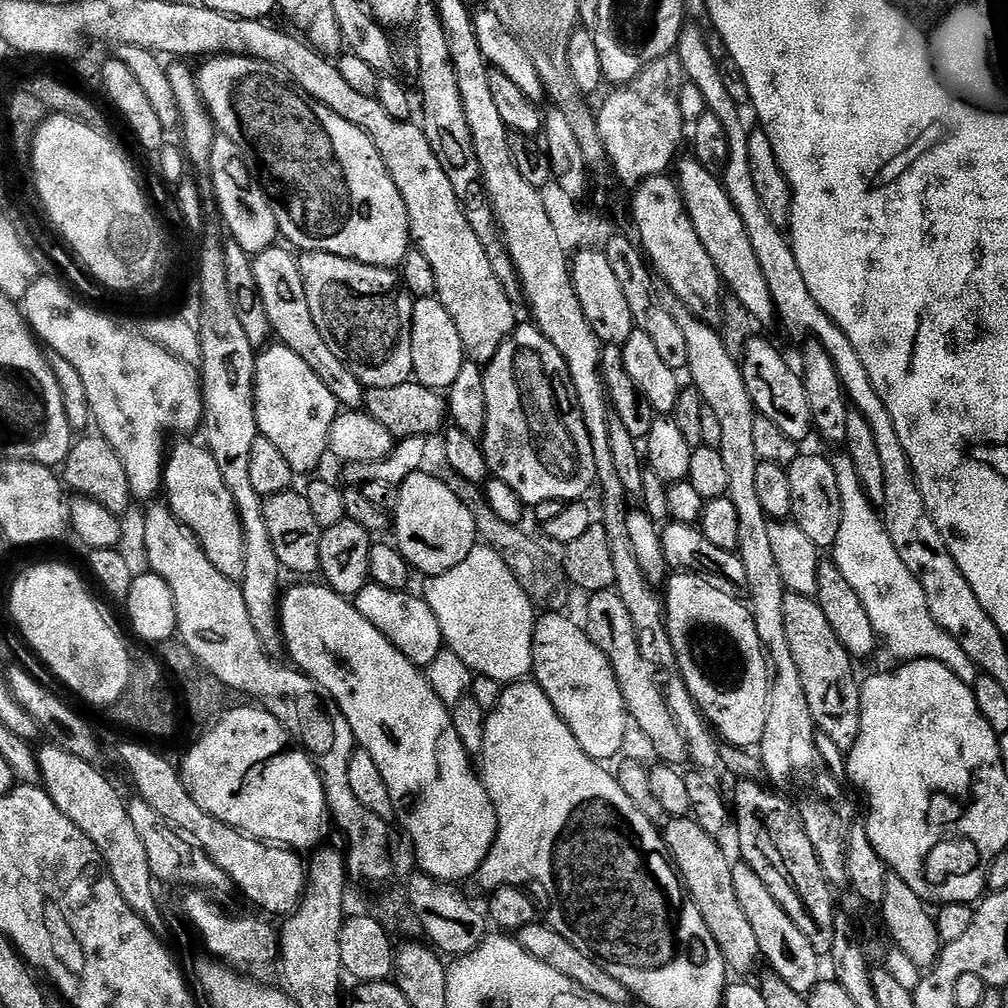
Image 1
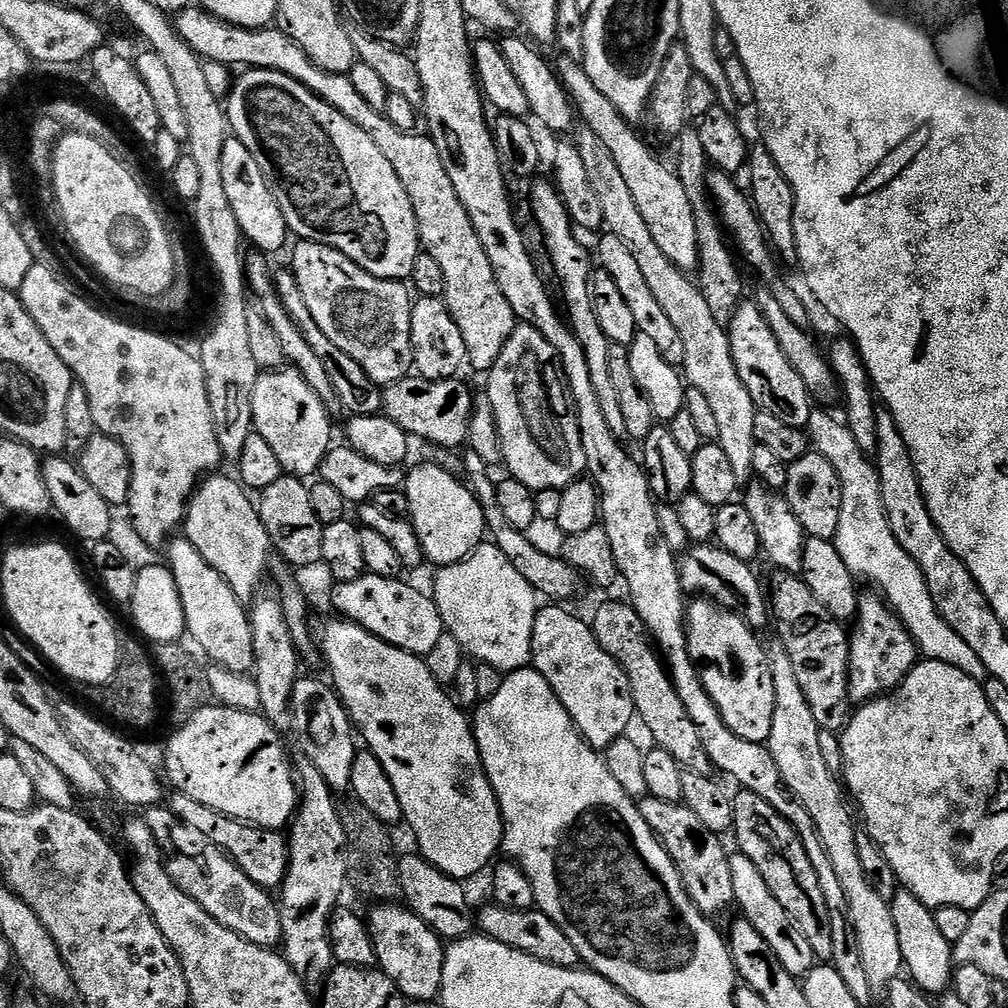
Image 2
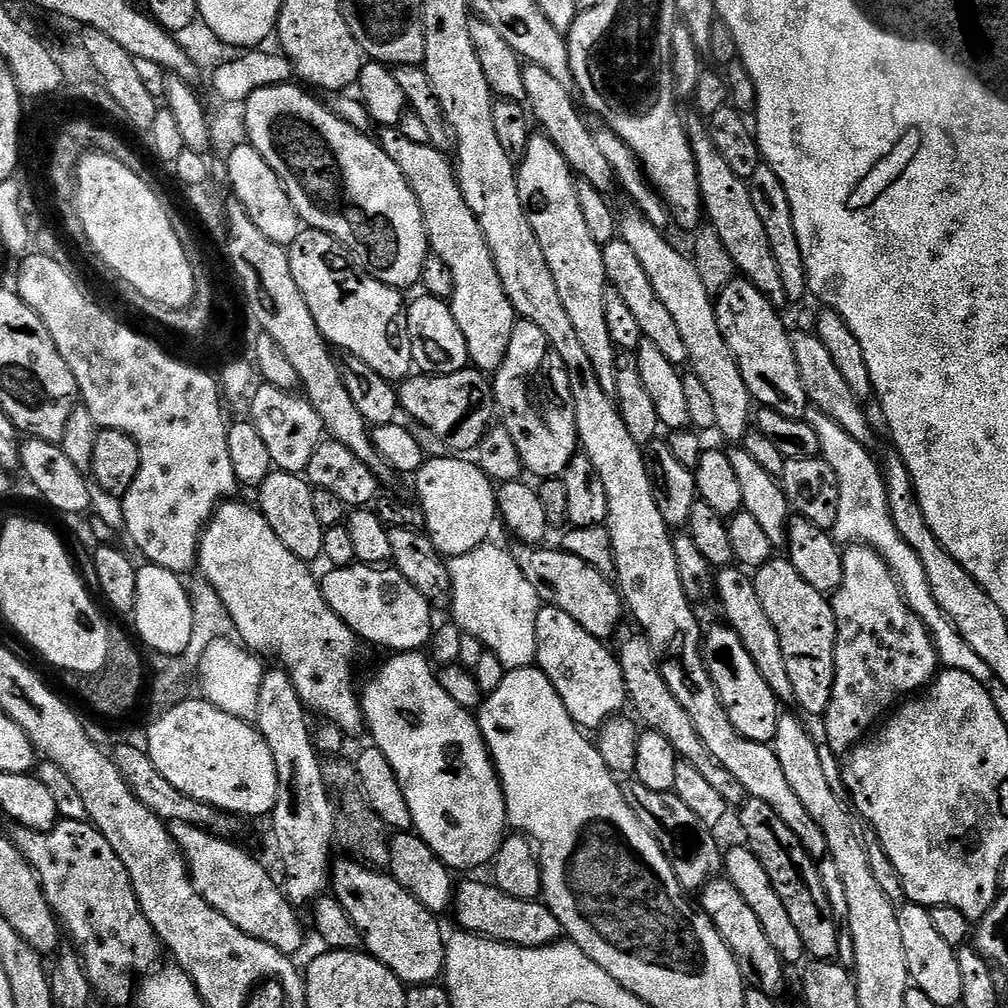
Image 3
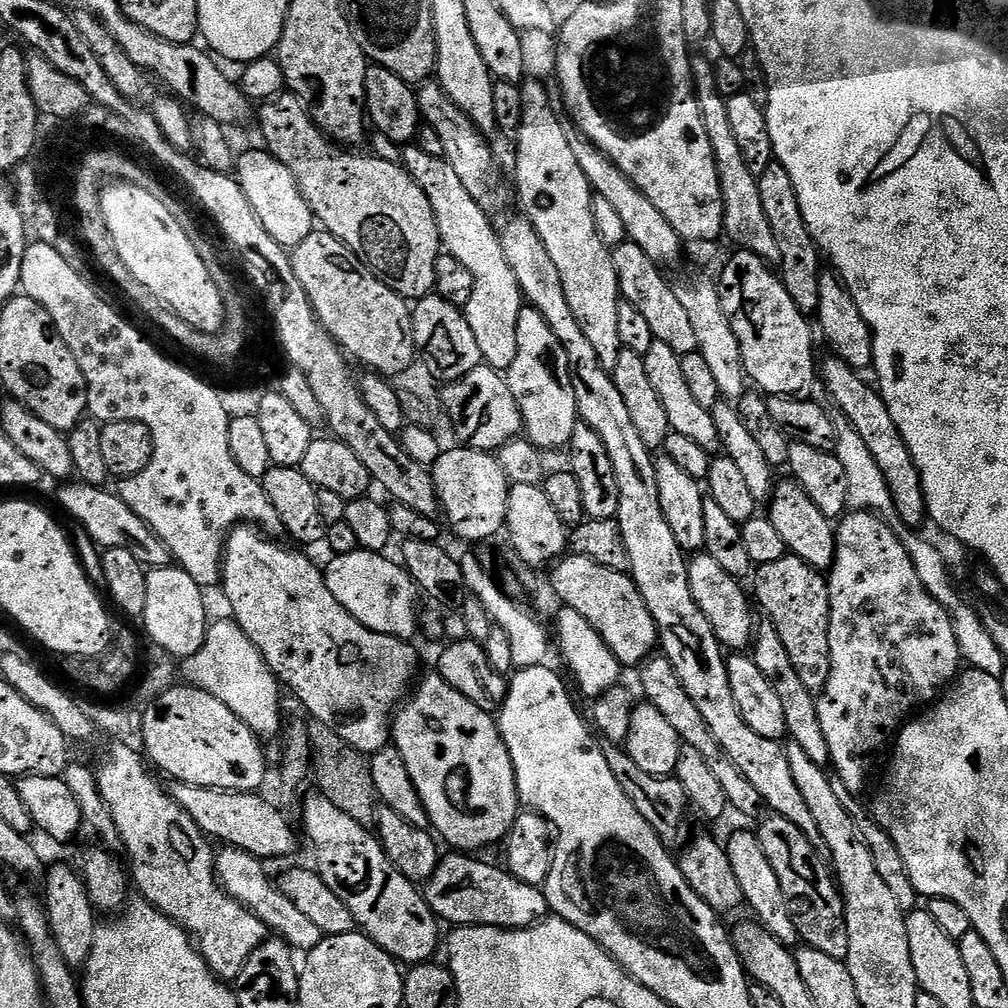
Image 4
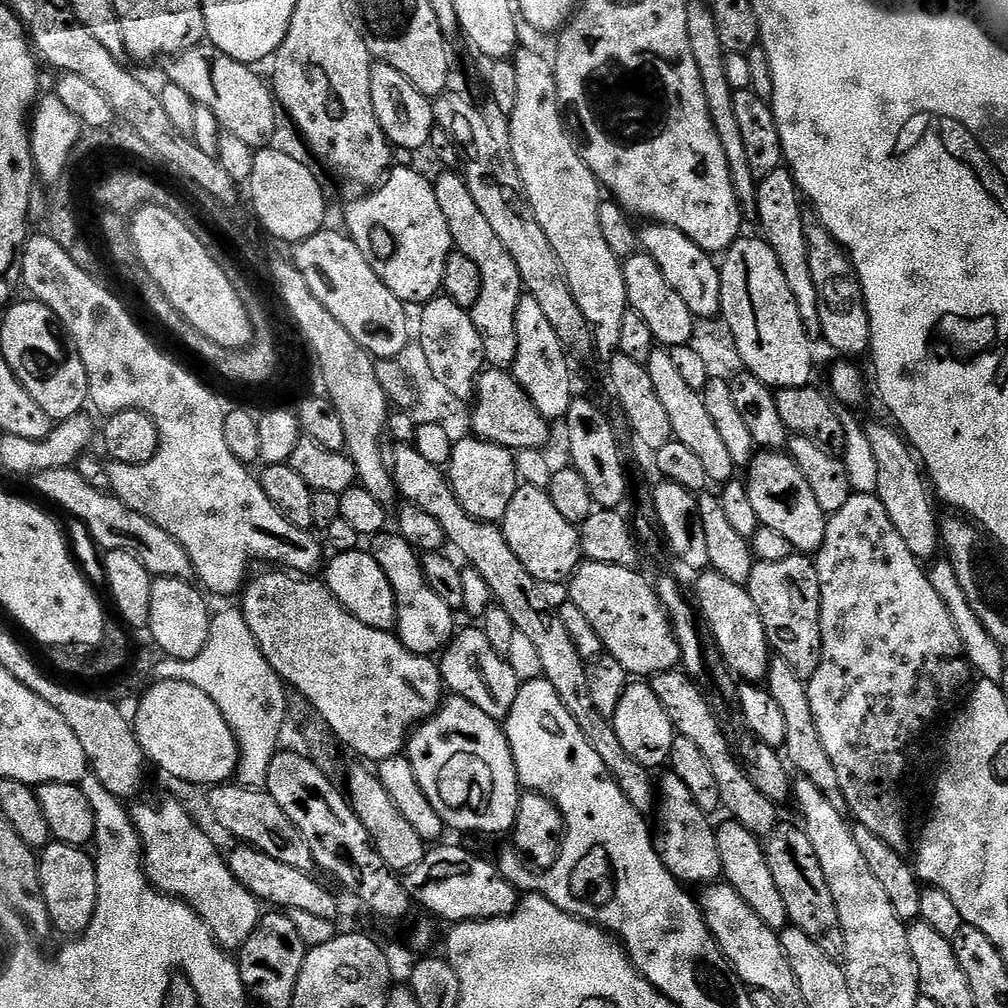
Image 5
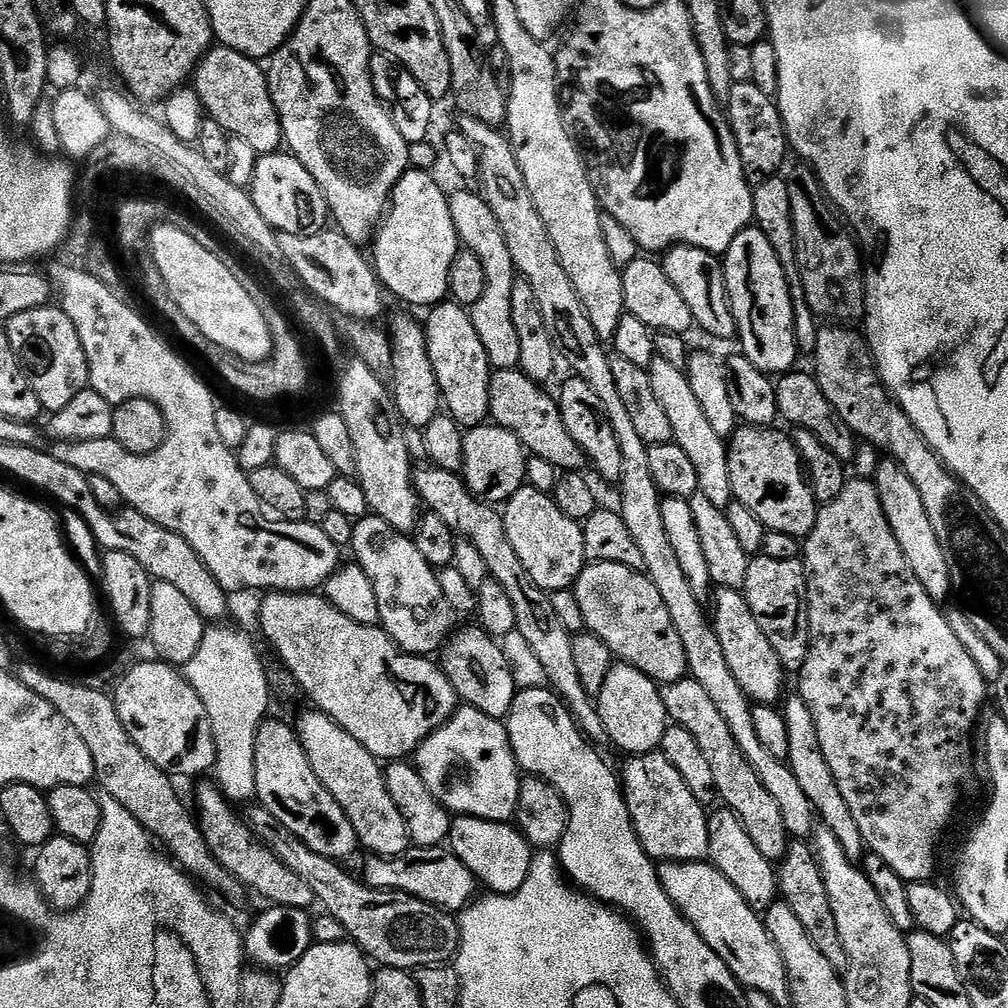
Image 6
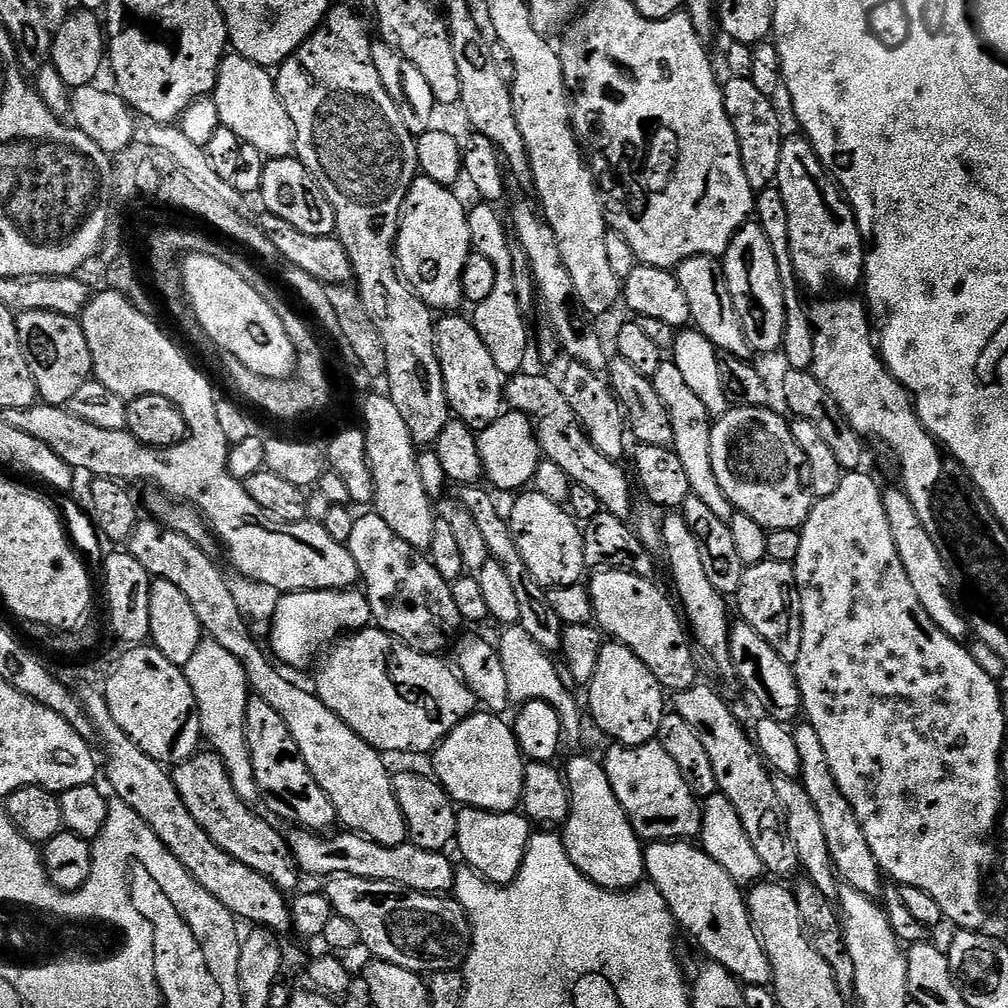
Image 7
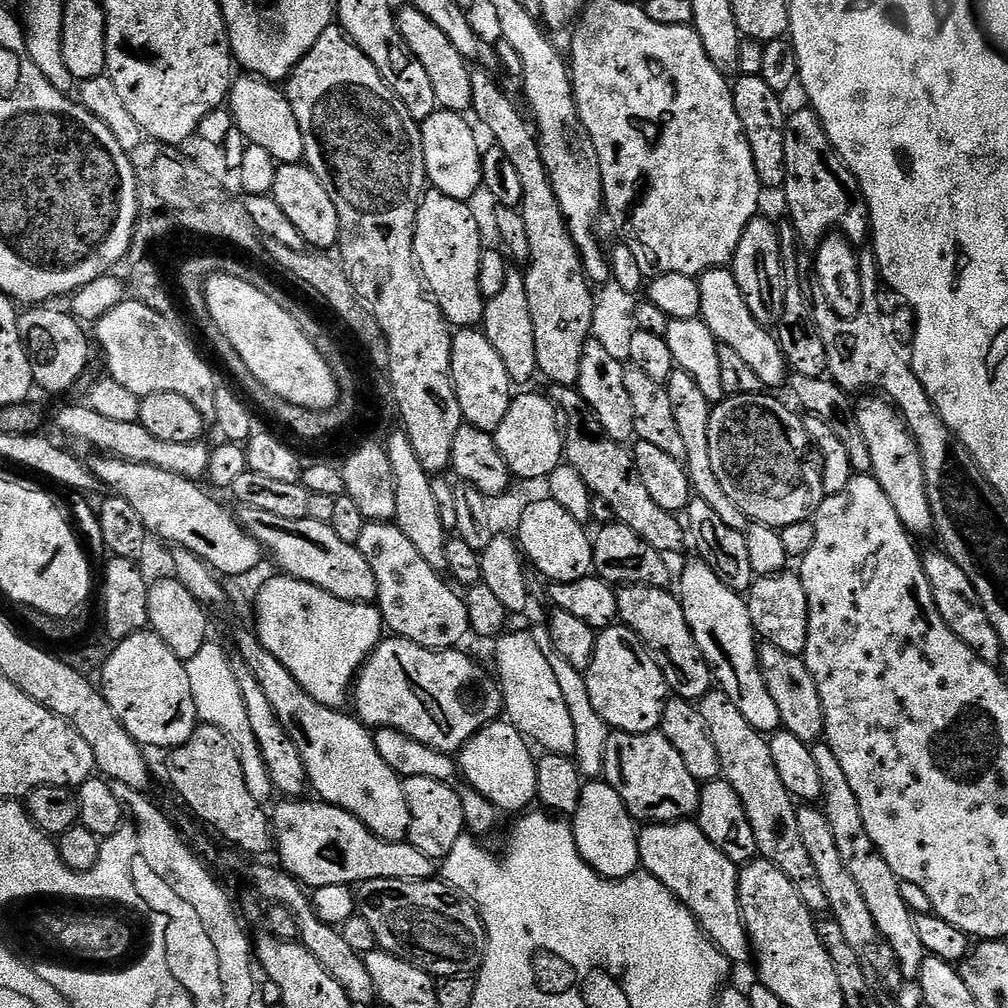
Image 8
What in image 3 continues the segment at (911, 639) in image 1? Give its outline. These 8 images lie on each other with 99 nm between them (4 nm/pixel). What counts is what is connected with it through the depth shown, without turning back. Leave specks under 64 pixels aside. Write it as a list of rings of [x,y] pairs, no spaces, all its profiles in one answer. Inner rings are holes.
[[[809,407],[802,420],[817,434],[819,455],[838,478],[838,518],[830,530],[831,535],[844,546],[859,542],[876,549],[896,577],[896,583],[904,593],[904,601],[931,633],[939,663],[944,668],[962,670],[962,674],[970,674],[970,678],[978,678],[978,682],[987,685],[993,679],[990,666],[986,666],[986,662],[982,662],[982,658],[970,650],[970,646],[956,633],[953,624],[940,613],[940,607],[934,602],[934,594],[930,590],[930,582],[926,582],[926,570],[922,570],[922,562],[918,562],[914,550],[910,550],[894,526],[888,509],[888,493],[884,490],[884,473],[878,460],[868,453],[869,449],[865,445],[850,438],[850,434],[846,434],[846,430],[842,430],[842,426],[838,426],[838,422],[834,422],[834,418],[825,412]]]

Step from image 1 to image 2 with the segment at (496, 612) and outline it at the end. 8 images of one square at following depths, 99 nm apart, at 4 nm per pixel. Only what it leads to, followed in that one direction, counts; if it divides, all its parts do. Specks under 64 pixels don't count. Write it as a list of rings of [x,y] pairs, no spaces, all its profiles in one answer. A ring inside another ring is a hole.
[[[482,542],[467,559],[462,560],[457,564],[443,565],[437,572],[439,572],[439,574],[434,582],[434,590],[432,589],[433,600],[436,601],[436,605],[439,608],[439,614],[440,617],[443,618],[445,629],[451,633],[454,638],[458,639],[459,644],[464,648],[465,653],[469,657],[474,656],[472,658],[475,661],[491,665],[492,667],[501,670],[504,674],[527,667],[531,663],[533,624],[534,618],[540,609],[540,602],[537,602],[539,599],[536,590],[527,582],[527,580],[525,580],[524,576],[518,573],[518,570],[514,568],[512,562],[510,562],[507,556],[499,550],[497,545],[493,542]]]

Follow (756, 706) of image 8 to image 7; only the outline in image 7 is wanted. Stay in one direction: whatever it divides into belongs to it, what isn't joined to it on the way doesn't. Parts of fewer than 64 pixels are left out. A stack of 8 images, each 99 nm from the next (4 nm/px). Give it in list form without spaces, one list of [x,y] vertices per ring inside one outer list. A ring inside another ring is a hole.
[[[672,510],[664,517],[664,547],[672,562],[672,578],[676,582],[676,590],[680,594],[683,613],[690,623],[695,641],[712,655],[720,668],[733,667],[731,646],[729,644],[730,621],[728,622],[728,604],[724,593],[710,582],[706,572],[706,562],[700,549],[700,543],[688,521],[679,511]]]

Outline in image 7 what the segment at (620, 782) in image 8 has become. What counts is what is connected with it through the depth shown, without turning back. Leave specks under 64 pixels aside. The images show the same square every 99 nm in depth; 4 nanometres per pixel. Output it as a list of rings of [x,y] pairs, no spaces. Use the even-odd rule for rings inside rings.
[[[613,743],[611,747],[602,756],[606,778],[610,778],[610,786],[641,841],[691,841],[703,833],[704,810],[701,801],[686,782],[678,762],[674,762],[672,755],[660,743]]]

